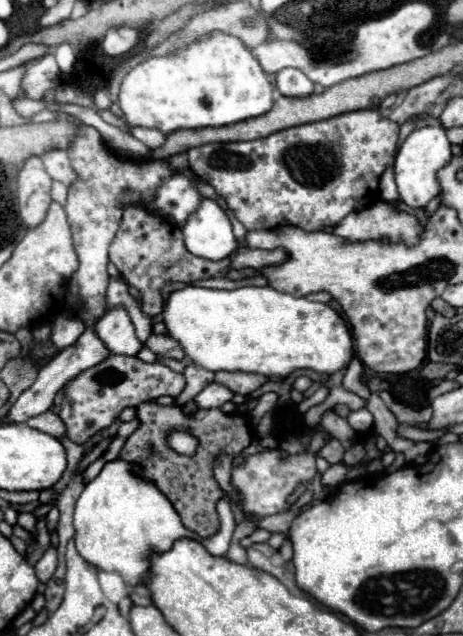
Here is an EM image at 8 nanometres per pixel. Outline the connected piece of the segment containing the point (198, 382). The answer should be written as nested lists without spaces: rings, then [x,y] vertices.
[[[188,362],[186,370],[184,370],[184,378],[186,378],[186,388],[174,400],[174,404],[178,404],[178,406],[184,406],[186,402],[194,400],[200,394],[200,390],[204,390],[214,380],[214,374],[210,370],[204,370],[202,366],[198,366],[194,362]]]

